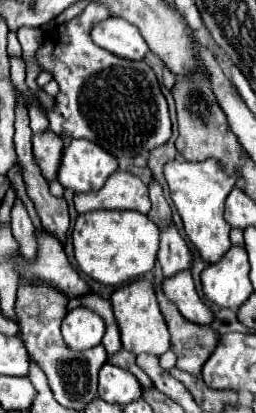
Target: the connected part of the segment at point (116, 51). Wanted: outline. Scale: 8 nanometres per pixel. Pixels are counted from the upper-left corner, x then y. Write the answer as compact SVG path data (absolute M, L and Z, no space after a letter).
M109 17L109 19L103 19L101 23L95 23L91 31L91 39L99 47L123 59L133 59L133 61L143 59L145 53L149 51L137 27L117 17Z

